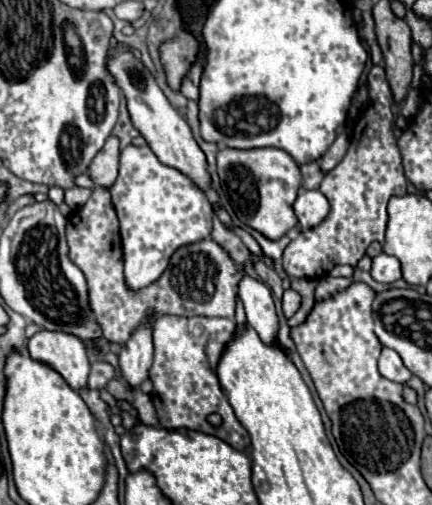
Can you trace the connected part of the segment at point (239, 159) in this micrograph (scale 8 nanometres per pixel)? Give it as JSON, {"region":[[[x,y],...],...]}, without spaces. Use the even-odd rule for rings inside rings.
{"region":[[[223,149],[217,155],[217,171],[221,189],[229,195],[231,207],[241,223],[253,227],[267,239],[281,239],[297,225],[293,203],[301,187],[301,173],[297,163],[283,149]]]}

